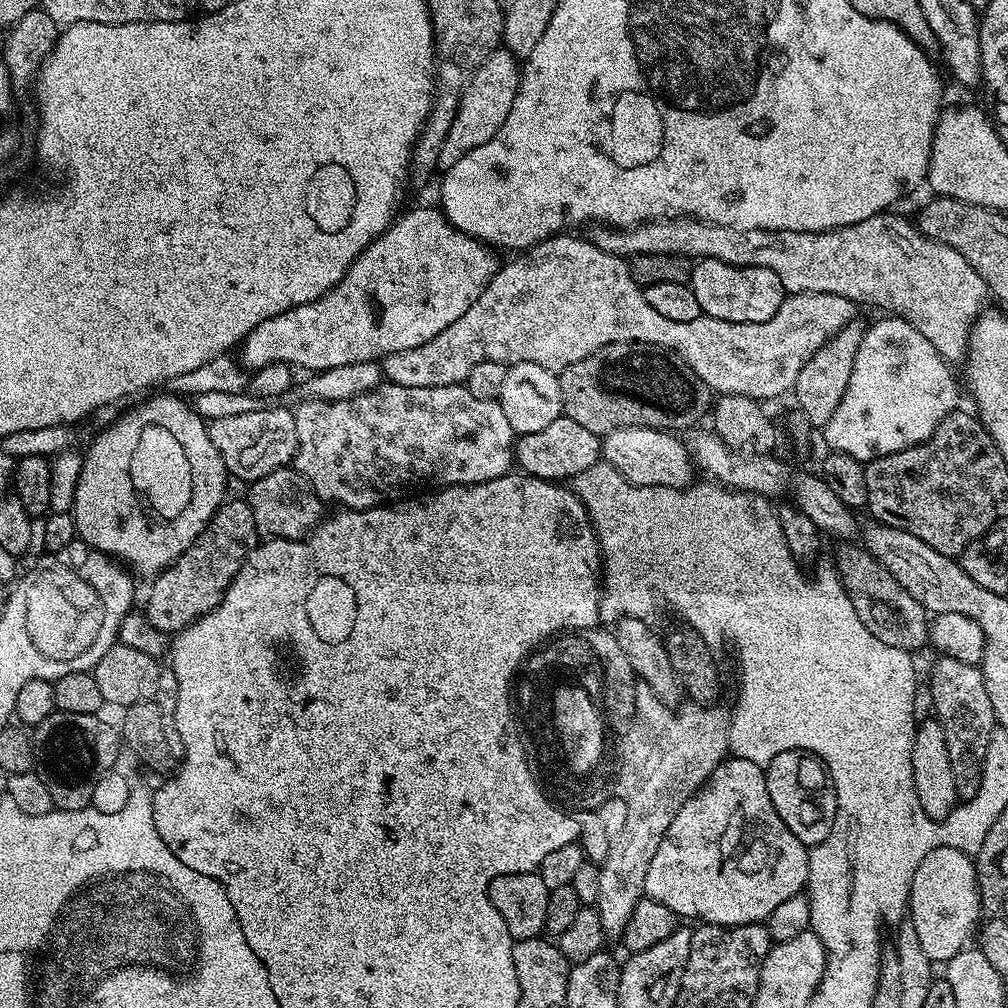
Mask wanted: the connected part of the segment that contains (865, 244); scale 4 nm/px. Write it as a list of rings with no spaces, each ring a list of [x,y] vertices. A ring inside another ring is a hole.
[[[883,212],[877,216],[866,218],[862,222],[854,222],[850,226],[842,226],[841,228],[832,228],[829,232],[791,232],[790,230],[766,230],[765,228],[733,228],[722,224],[713,224],[711,222],[701,222],[691,218],[661,218],[651,222],[645,222],[639,226],[630,228],[617,228],[615,226],[596,226],[590,239],[592,243],[598,245],[602,250],[612,252],[615,256],[623,256],[631,258],[638,254],[674,254],[675,256],[686,256],[689,258],[703,258],[712,256],[715,260],[722,262],[730,262],[734,266],[762,266],[766,270],[774,270],[774,274],[778,274],[778,278],[782,278],[782,286],[785,293],[794,292],[821,292],[822,294],[838,294],[842,298],[851,300],[857,306],[863,306],[864,303],[873,304],[876,308],[885,308],[885,313],[891,314],[893,317],[906,321],[910,326],[914,326],[918,330],[918,334],[922,334],[922,338],[926,338],[926,342],[930,342],[930,346],[934,346],[934,350],[938,350],[941,358],[949,362],[963,361],[968,354],[968,333],[972,331],[972,323],[976,317],[981,315],[982,309],[985,307],[984,296],[986,297],[986,289],[984,287],[984,279],[980,277],[972,266],[958,254],[952,247],[946,246],[944,243],[938,243],[936,240],[930,239],[928,236],[921,234],[915,223],[906,220],[902,216],[894,214],[895,212]]]

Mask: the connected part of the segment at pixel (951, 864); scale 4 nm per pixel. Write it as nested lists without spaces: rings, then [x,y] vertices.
[[[935,848],[918,862],[908,891],[907,915],[910,917],[922,954],[934,962],[954,958],[973,939],[982,920],[980,895],[976,885],[976,865],[967,852]]]

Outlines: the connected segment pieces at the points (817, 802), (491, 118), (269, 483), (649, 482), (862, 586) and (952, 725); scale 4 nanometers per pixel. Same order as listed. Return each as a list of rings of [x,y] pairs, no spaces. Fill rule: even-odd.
[[[799,748],[779,752],[766,766],[764,773],[766,790],[770,790],[770,802],[778,810],[778,818],[790,826],[790,834],[805,846],[821,844],[830,834],[836,817],[836,791],[828,777],[828,769],[817,756],[802,752]]]
[[[503,46],[491,52],[482,62],[482,66],[478,66],[466,90],[460,95],[454,124],[450,126],[450,134],[446,134],[446,142],[442,142],[439,163],[441,169],[452,168],[454,162],[474,150],[474,146],[482,146],[482,142],[490,142],[490,138],[498,134],[502,122],[506,122],[506,114],[510,114],[510,106],[514,106],[514,98],[520,93],[521,71],[517,57]]]
[[[285,466],[266,474],[266,478],[258,478],[251,481],[252,488],[246,493],[246,499],[250,510],[254,510],[254,526],[261,537],[271,538],[273,540],[302,540],[322,519],[320,507],[322,501],[316,495],[316,491],[305,482],[303,476],[296,471],[295,467]]]
[[[623,428],[603,437],[602,456],[624,476],[638,486],[682,488],[693,483],[694,461],[691,451],[679,435],[658,428]]]
[[[841,543],[834,561],[840,584],[850,598],[850,606],[854,606],[854,614],[862,618],[862,626],[866,626],[866,630],[870,630],[878,642],[886,642],[886,646],[894,646],[903,652],[915,653],[916,648],[928,644],[929,612],[912,597],[910,590],[900,585],[898,578],[894,578],[886,566],[876,561],[866,547],[857,544]]]
[[[940,656],[937,661],[930,681],[932,712],[934,719],[942,726],[942,734],[946,734],[946,754],[950,754],[950,766],[956,775],[957,793],[967,798],[976,792],[988,740],[997,727],[994,706],[990,706],[984,675],[977,665],[958,662],[958,658],[949,656]]]

